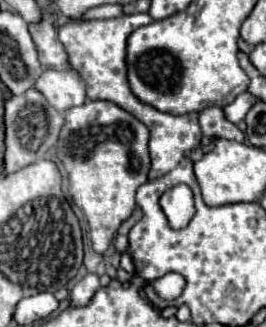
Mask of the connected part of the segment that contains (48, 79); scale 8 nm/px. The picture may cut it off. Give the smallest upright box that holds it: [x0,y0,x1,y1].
[35,68,85,112]

